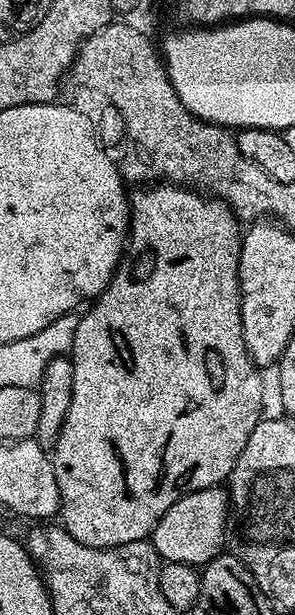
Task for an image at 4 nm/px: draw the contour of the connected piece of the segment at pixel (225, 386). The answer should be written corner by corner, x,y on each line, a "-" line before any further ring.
157,182
152,186
138,188
141,189
131,196
132,224
127,237
127,247
121,263
117,266
117,272
109,285
80,313
77,322
71,349
71,408
67,410
61,437
51,450
55,482
59,486
61,499
60,523
65,532
71,534
71,538
75,538
75,542
99,549
114,548
127,542
146,539
159,522
159,518
163,518
163,514
167,514
167,510
171,510
171,506
175,506
179,498
204,488
224,485
239,454
243,454
243,446
247,446
247,438
251,438
251,430
255,430
255,426
263,418
261,407
265,404
262,373
249,357
243,340
241,291
237,277
243,232
237,217
224,200
190,190
185,186

